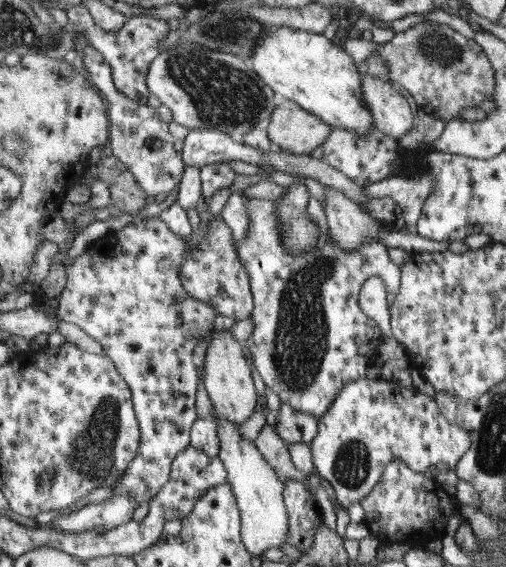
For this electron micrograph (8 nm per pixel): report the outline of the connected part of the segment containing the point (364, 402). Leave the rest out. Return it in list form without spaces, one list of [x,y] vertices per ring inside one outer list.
[[[358,379],[340,390],[332,406],[318,418],[318,434],[309,444],[316,474],[334,490],[334,499],[348,508],[366,498],[383,478],[388,463],[402,459],[416,471],[426,471],[431,465],[446,463],[449,471],[456,469],[460,459],[471,447],[471,435],[463,428],[446,420],[434,398],[416,388],[407,388],[393,379]]]

